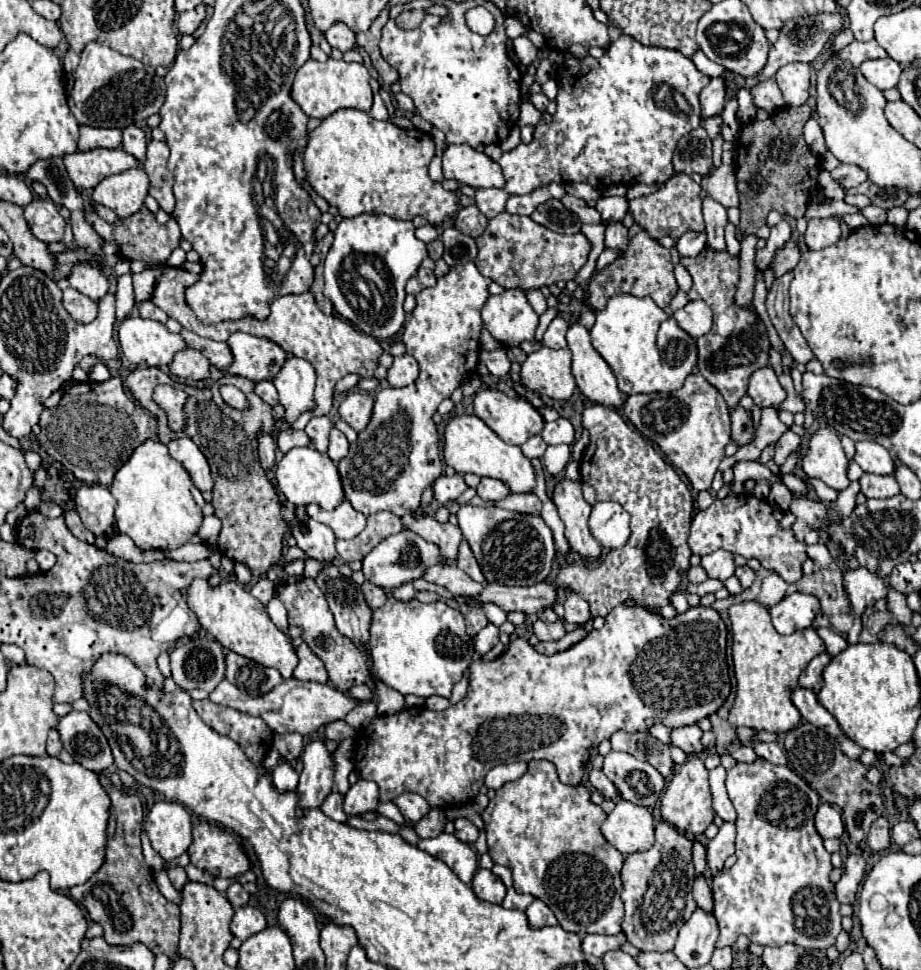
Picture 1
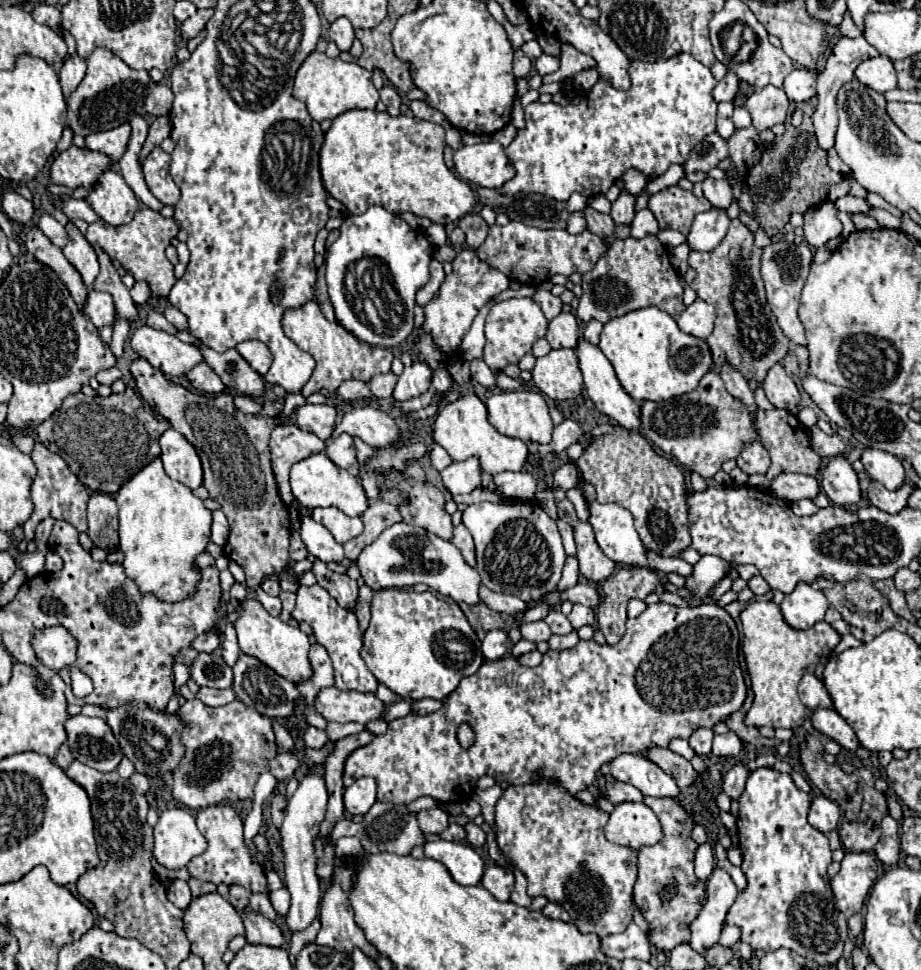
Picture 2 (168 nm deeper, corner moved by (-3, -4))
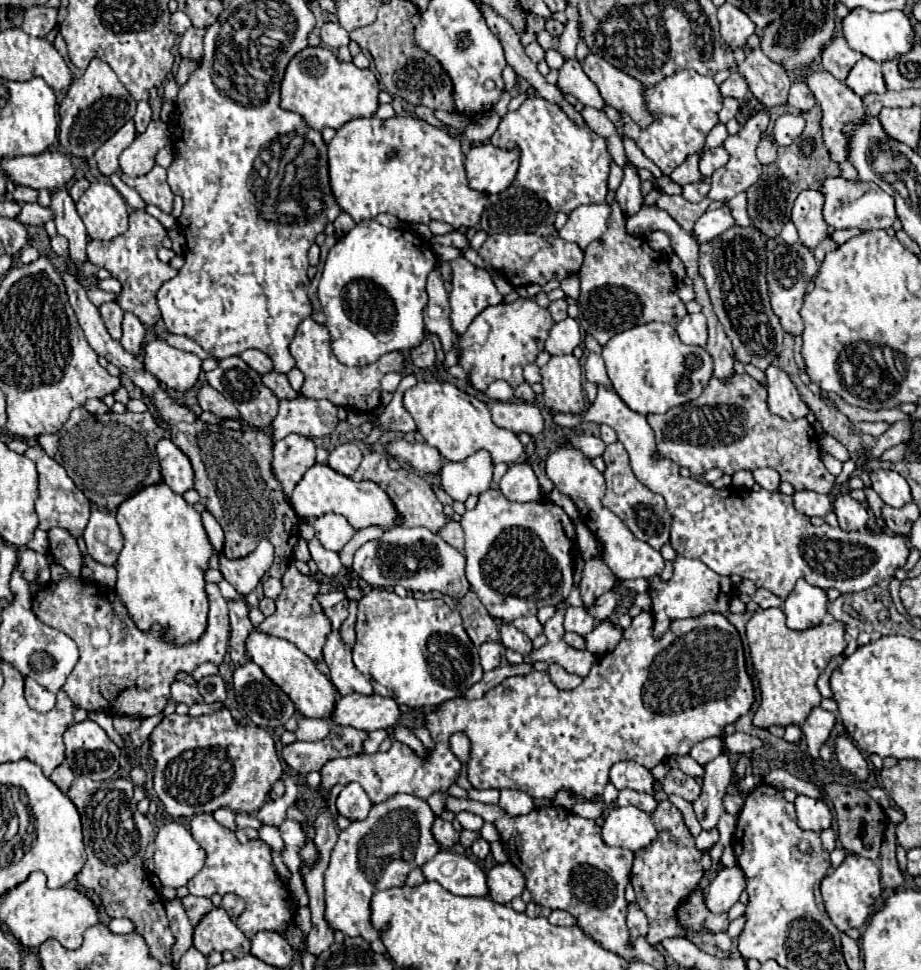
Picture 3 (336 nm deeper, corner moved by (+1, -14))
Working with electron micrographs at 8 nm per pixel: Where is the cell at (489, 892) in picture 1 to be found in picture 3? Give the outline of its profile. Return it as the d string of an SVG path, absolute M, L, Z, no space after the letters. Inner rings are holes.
M504 862L504 864L496 864L488 872L488 888L490 888L490 898L494 902L510 904L512 898L522 896L526 888L526 880L524 874L512 862Z

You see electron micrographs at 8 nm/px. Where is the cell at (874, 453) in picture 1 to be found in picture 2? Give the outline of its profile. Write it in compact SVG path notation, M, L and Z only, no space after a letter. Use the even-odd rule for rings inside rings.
M876 448L862 450L862 464L872 480L878 480L888 490L896 490L904 482L904 468L900 458Z

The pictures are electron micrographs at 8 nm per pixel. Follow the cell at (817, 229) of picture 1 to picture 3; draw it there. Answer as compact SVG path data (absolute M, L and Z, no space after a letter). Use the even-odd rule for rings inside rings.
M804 190L792 208L792 222L800 234L800 242L810 250L828 236L828 224L822 218L822 204L822 194L818 190Z

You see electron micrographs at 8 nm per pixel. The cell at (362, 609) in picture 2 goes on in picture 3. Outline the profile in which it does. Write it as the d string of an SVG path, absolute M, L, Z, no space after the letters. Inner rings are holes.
M352 600L350 602L350 614L348 614L348 618L344 620L344 624L340 626L340 638L342 638L342 642L348 646L348 648L352 648L354 646L354 638L356 638L356 634L354 634L354 622L356 622L356 600Z

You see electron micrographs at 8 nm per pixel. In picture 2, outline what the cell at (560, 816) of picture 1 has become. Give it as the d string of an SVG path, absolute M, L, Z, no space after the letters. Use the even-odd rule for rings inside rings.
M538 770L536 782L524 786L508 786L496 804L496 842L506 860L518 868L528 880L528 896L546 896L550 902L564 906L580 932L594 932L600 938L620 934L632 922L632 888L638 878L636 850L612 844L604 836L608 812L584 806L568 794L558 782Z

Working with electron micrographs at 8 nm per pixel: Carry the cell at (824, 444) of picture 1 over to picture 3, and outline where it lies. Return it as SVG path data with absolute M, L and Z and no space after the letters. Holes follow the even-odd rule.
M838 494L834 500L834 514L838 516L840 528L846 532L850 530L864 530L868 522L868 512L866 508L850 498L850 494Z

